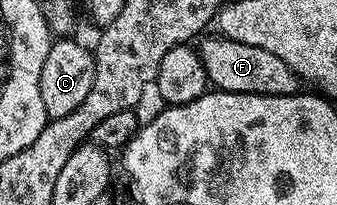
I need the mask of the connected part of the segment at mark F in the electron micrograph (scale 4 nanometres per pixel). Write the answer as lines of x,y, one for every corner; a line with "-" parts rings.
213,34
213,39
208,39
204,44
199,44
200,60
208,74
209,84
215,90
229,91
230,93
254,93
255,95
295,95
301,90
302,80
295,75
279,57
274,57
266,49
258,49
258,45
242,45
242,41
230,41
225,35

